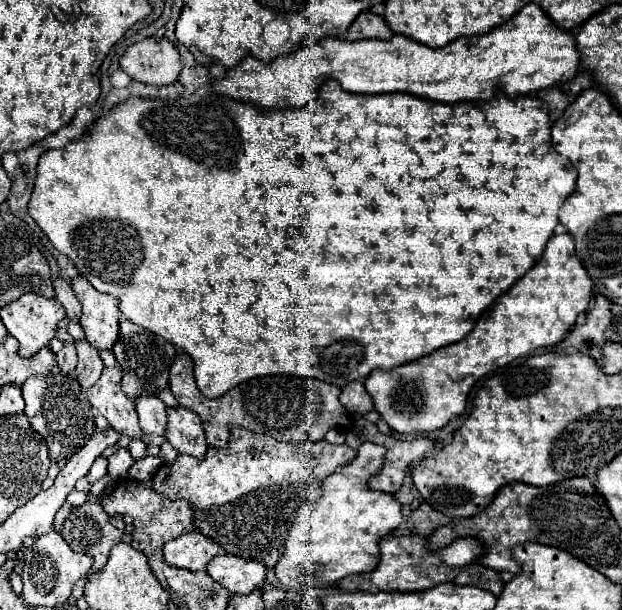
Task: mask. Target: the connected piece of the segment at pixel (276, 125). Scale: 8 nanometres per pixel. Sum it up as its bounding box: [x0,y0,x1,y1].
[27,80,577,398]

